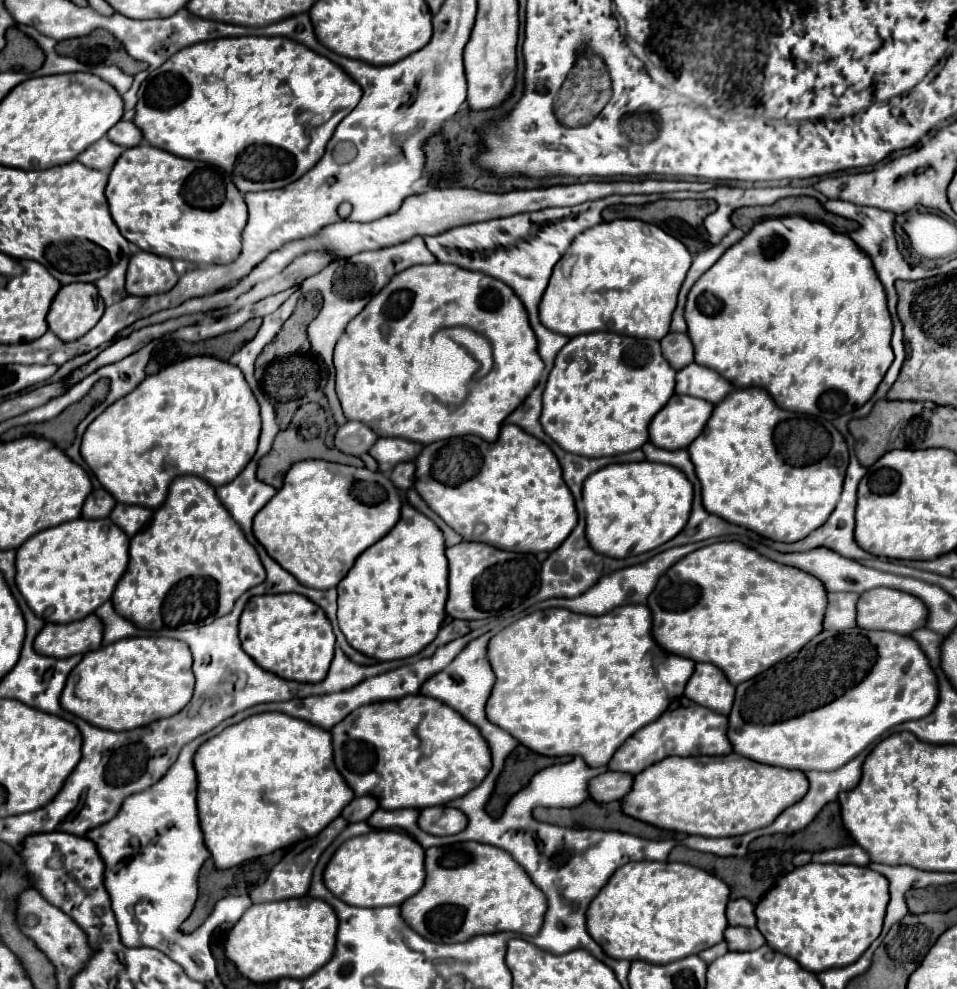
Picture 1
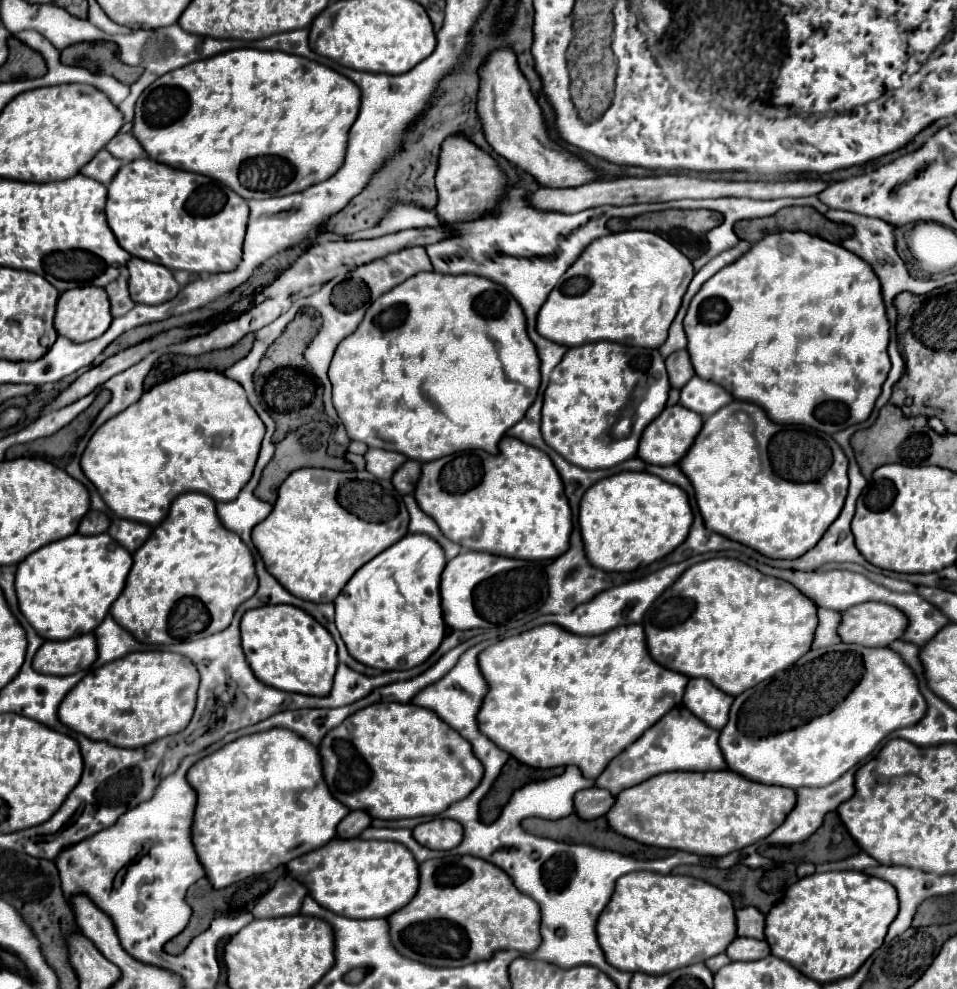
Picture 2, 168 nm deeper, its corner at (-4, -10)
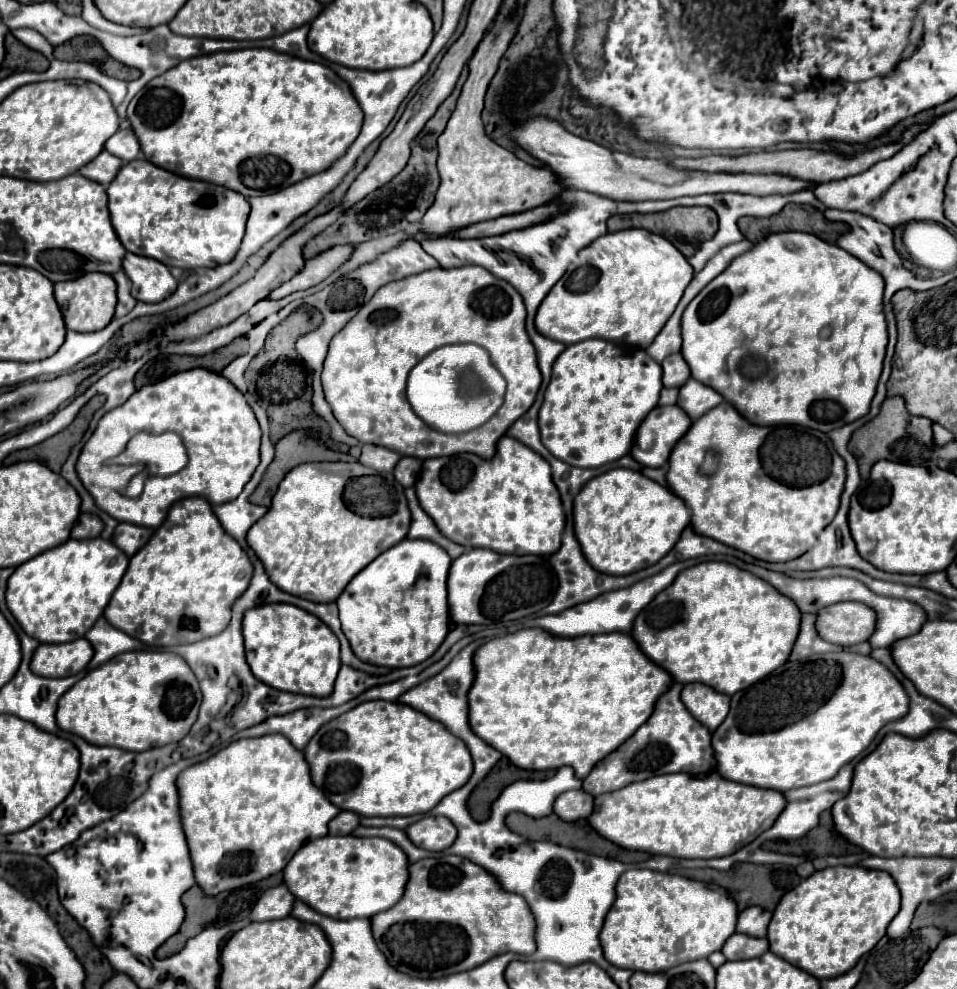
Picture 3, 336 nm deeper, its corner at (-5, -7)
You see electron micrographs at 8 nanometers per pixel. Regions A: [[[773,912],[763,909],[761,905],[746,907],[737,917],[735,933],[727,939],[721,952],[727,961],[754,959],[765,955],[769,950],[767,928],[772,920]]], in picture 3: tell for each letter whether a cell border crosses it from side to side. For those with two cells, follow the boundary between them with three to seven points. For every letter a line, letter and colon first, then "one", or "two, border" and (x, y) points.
A: two, border (735, 932), (751, 935), (766, 938)

